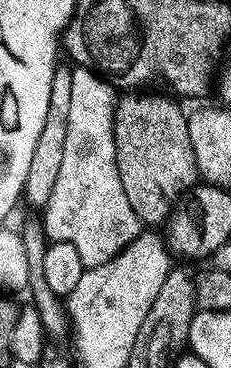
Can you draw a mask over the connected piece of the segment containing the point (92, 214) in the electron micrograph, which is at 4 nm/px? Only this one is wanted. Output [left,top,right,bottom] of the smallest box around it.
[41,66,143,268]

